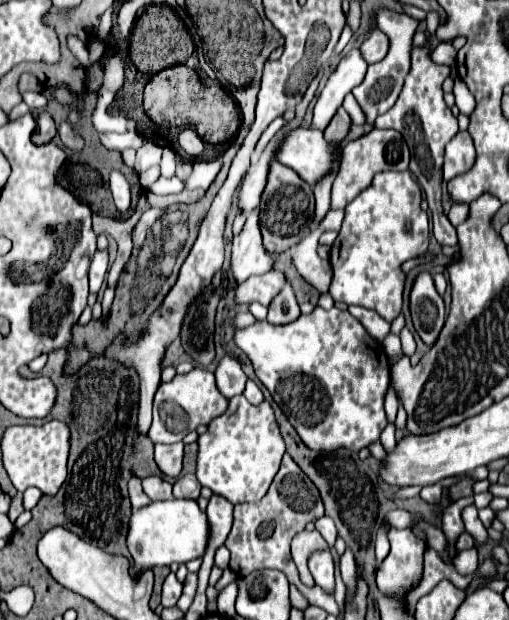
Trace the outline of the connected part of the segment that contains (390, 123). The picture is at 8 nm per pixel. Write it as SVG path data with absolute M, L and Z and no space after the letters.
M425 32L427 42L425 46L413 46L411 50L411 70L405 76L405 84L403 90L399 94L399 100L395 102L395 106L385 112L383 116L379 116L375 120L377 128L395 128L397 132L403 134L405 142L411 148L411 156L413 162L409 166L409 170L415 174L417 182L421 184L429 208L433 210L433 236L437 238L439 244L447 244L447 246L457 246L457 232L451 226L451 222L447 220L447 216L443 214L441 208L441 164L443 164L443 150L445 144L457 134L457 118L451 114L449 106L443 100L443 80L449 77L451 72L450 66L443 64L435 64L431 60L431 34Z

